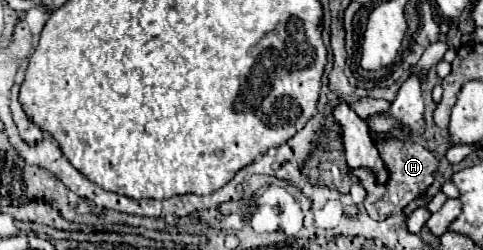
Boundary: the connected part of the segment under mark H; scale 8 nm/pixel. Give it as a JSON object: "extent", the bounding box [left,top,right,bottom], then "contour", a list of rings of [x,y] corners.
{"extent":[350,136,438,220],"contour":[[[394,136],[378,140],[376,148],[380,152],[380,158],[384,160],[386,170],[388,170],[388,182],[378,184],[376,174],[370,168],[358,168],[354,172],[350,170],[350,174],[356,176],[362,182],[362,186],[366,188],[364,206],[366,206],[370,218],[384,220],[384,218],[400,212],[404,206],[408,206],[414,198],[418,198],[434,182],[434,174],[438,172],[438,160],[424,146],[416,146],[416,142],[400,140]]]}

